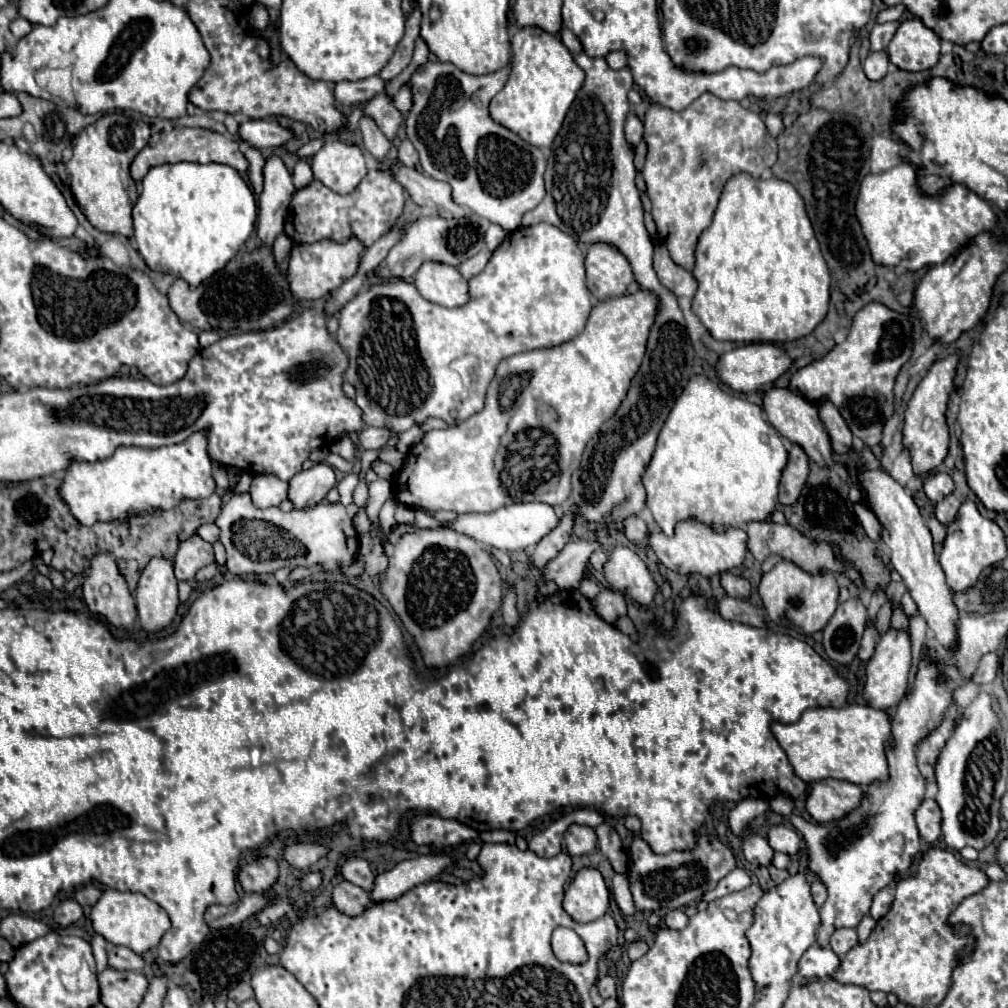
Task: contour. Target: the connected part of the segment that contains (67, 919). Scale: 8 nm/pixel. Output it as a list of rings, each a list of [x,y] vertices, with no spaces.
[[[71,898],[71,900],[63,900],[57,908],[55,908],[55,922],[61,926],[61,928],[67,928],[71,924],[75,924],[79,918],[83,916],[83,908]]]

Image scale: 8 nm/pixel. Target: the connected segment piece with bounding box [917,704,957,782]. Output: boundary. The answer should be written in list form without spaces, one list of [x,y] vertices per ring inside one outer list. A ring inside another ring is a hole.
[[[953,704],[953,710],[949,710],[949,718],[945,718],[945,722],[933,730],[933,734],[929,734],[929,738],[925,738],[925,742],[921,742],[921,746],[917,748],[917,764],[921,774],[933,782],[935,780],[935,762],[937,756],[941,752],[941,748],[945,746],[947,738],[951,736],[953,728],[955,728],[955,718],[957,718],[957,706]]]

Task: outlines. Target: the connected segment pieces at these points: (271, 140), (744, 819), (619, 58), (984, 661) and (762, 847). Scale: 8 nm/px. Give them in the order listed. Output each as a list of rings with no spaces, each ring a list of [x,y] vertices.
[[[247,120],[239,124],[237,134],[243,142],[247,142],[257,150],[277,148],[293,136],[289,130],[281,128],[277,122],[267,122],[267,120]]]
[[[744,798],[729,813],[728,822],[731,831],[736,836],[742,836],[750,821],[769,809],[769,800],[764,798]]]
[[[615,50],[615,52],[609,52],[609,54],[607,54],[607,64],[609,64],[613,70],[625,68],[625,66],[627,66],[627,54],[625,54],[623,50]]]
[[[989,652],[981,658],[979,666],[977,666],[977,672],[973,674],[973,682],[983,686],[983,684],[991,684],[995,680],[995,674],[997,674],[997,668],[999,668],[999,658]]]
[[[751,834],[743,840],[743,854],[745,854],[747,862],[751,862],[751,864],[771,866],[771,858],[773,858],[775,852],[765,838],[761,838],[757,834]]]

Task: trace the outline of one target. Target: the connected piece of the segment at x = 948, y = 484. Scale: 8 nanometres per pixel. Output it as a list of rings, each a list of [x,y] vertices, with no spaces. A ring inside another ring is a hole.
[[[935,472],[935,474],[929,474],[923,482],[923,492],[925,496],[935,504],[935,502],[941,502],[941,498],[949,496],[953,492],[955,484],[953,484],[953,478],[945,472]]]

